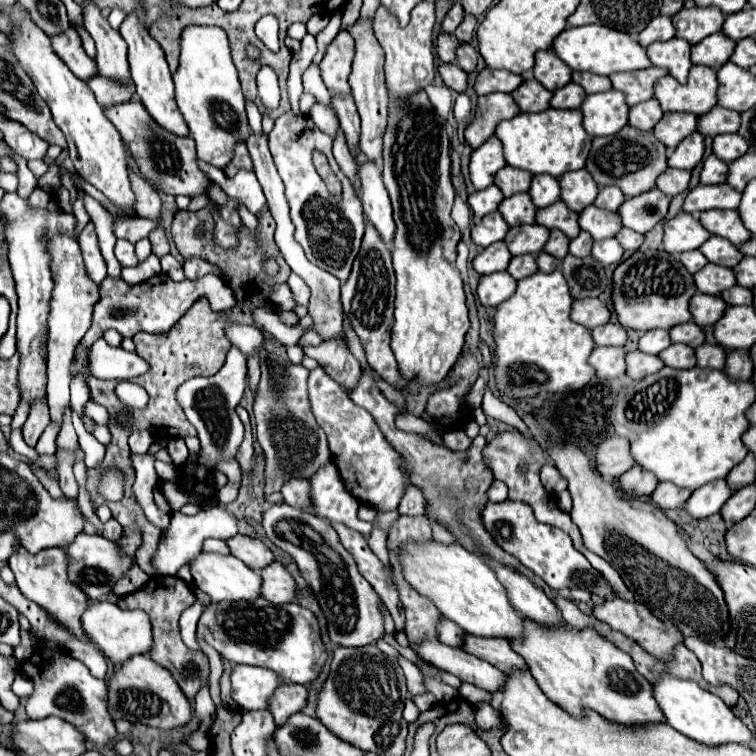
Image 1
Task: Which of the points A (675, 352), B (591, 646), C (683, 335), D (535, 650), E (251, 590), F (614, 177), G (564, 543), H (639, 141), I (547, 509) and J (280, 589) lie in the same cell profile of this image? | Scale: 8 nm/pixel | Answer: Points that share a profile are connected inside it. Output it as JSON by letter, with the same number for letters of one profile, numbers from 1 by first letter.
{"A":1,"B":2,"C":3,"D":2,"E":4,"F":5,"G":6,"H":5,"I":7,"J":8}

